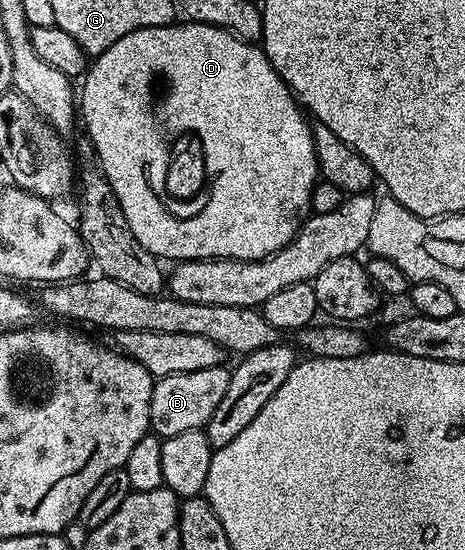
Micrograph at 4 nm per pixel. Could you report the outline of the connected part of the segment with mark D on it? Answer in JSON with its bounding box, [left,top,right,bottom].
[80,21,319,261]

